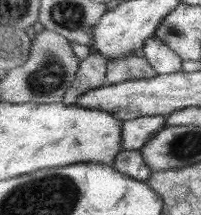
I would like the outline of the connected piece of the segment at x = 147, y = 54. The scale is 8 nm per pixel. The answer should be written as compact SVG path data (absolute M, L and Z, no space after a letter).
M154 35L147 38L140 48L143 59L156 74L179 71L182 60Z

